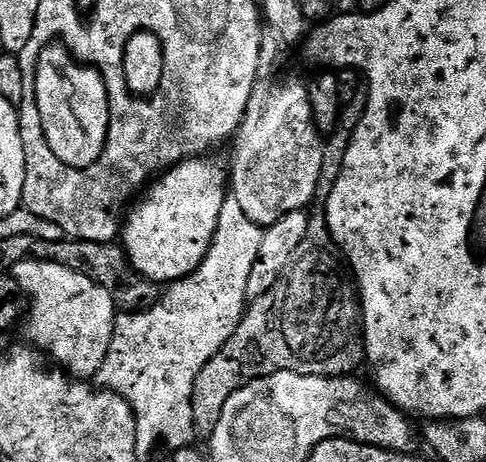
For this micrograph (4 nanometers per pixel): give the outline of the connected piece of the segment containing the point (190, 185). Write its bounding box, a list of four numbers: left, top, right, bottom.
[124,158,227,286]

